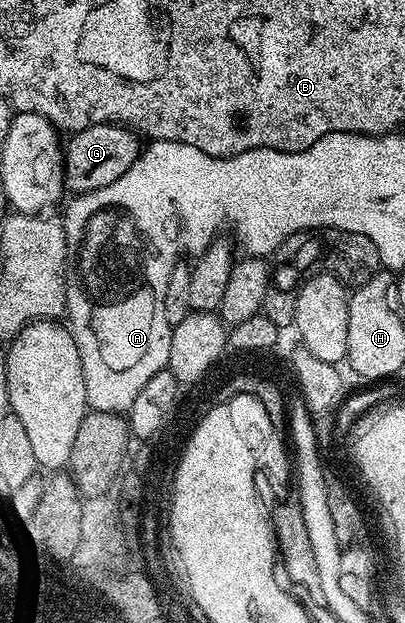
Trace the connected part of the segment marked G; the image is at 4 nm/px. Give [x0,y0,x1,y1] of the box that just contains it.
[63,123,141,193]

